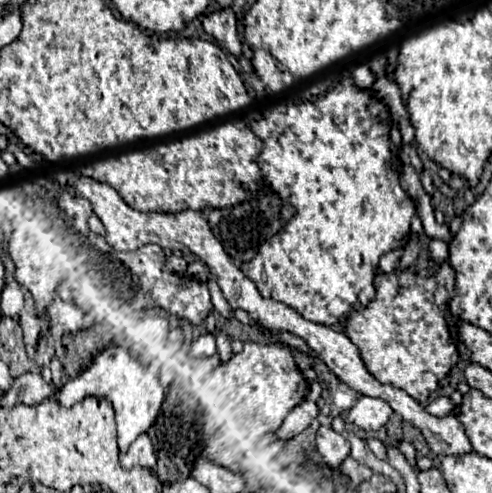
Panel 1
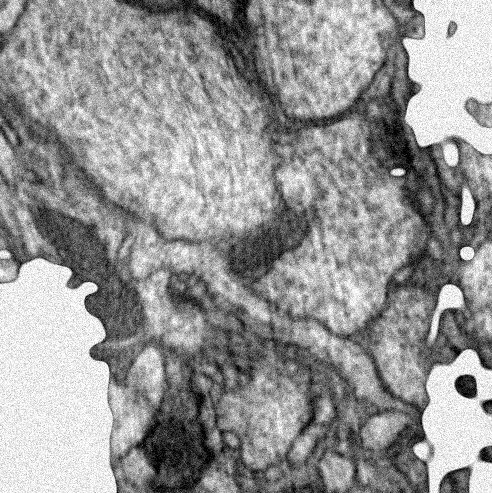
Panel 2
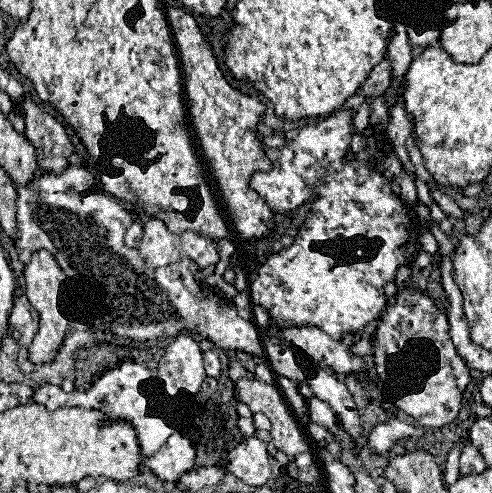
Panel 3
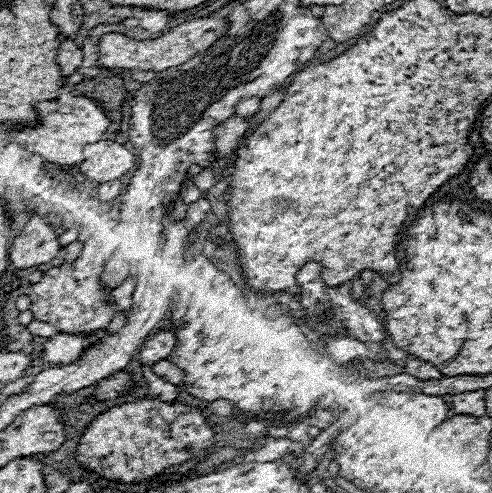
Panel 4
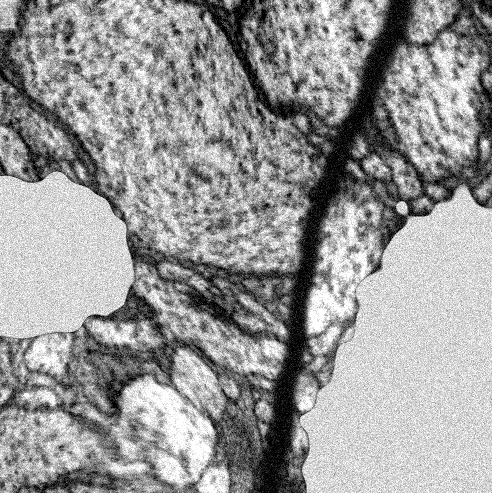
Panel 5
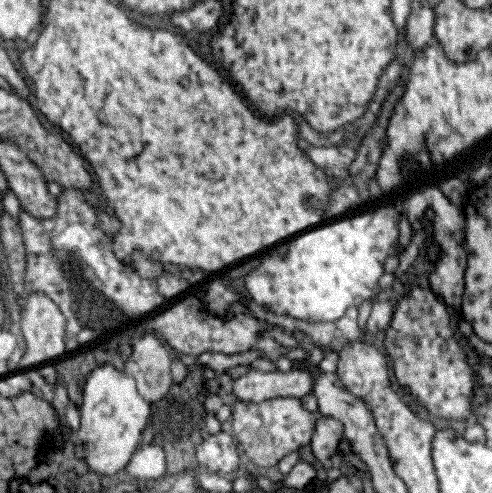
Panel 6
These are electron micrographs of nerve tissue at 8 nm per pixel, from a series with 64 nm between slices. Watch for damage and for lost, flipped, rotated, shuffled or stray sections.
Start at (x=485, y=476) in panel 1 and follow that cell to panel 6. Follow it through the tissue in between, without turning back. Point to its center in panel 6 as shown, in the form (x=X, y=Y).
(x=467, y=472)

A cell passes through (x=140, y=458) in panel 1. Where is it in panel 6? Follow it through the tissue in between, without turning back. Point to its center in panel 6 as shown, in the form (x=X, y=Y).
(x=148, y=463)

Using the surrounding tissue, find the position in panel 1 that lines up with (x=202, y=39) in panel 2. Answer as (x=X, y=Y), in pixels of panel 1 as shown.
(x=202, y=62)

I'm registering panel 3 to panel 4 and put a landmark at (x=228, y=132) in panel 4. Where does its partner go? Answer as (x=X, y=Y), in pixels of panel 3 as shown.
(x=160, y=247)

